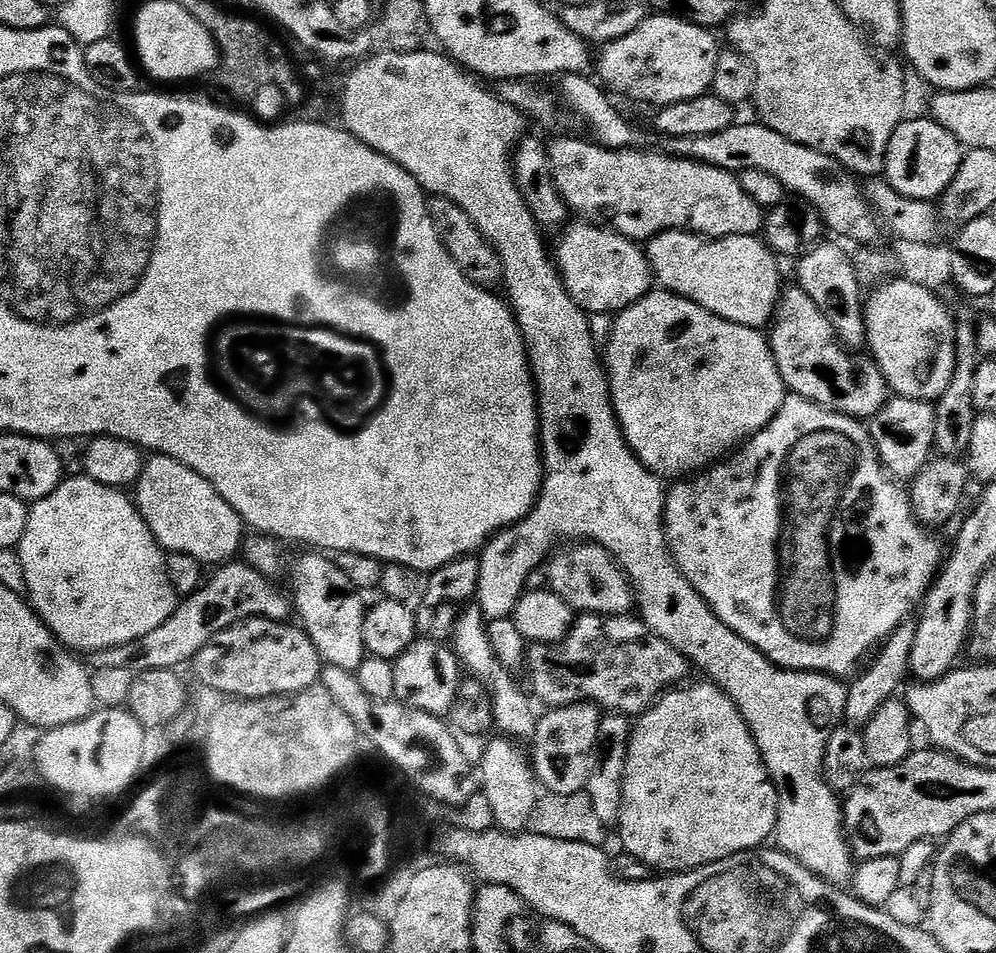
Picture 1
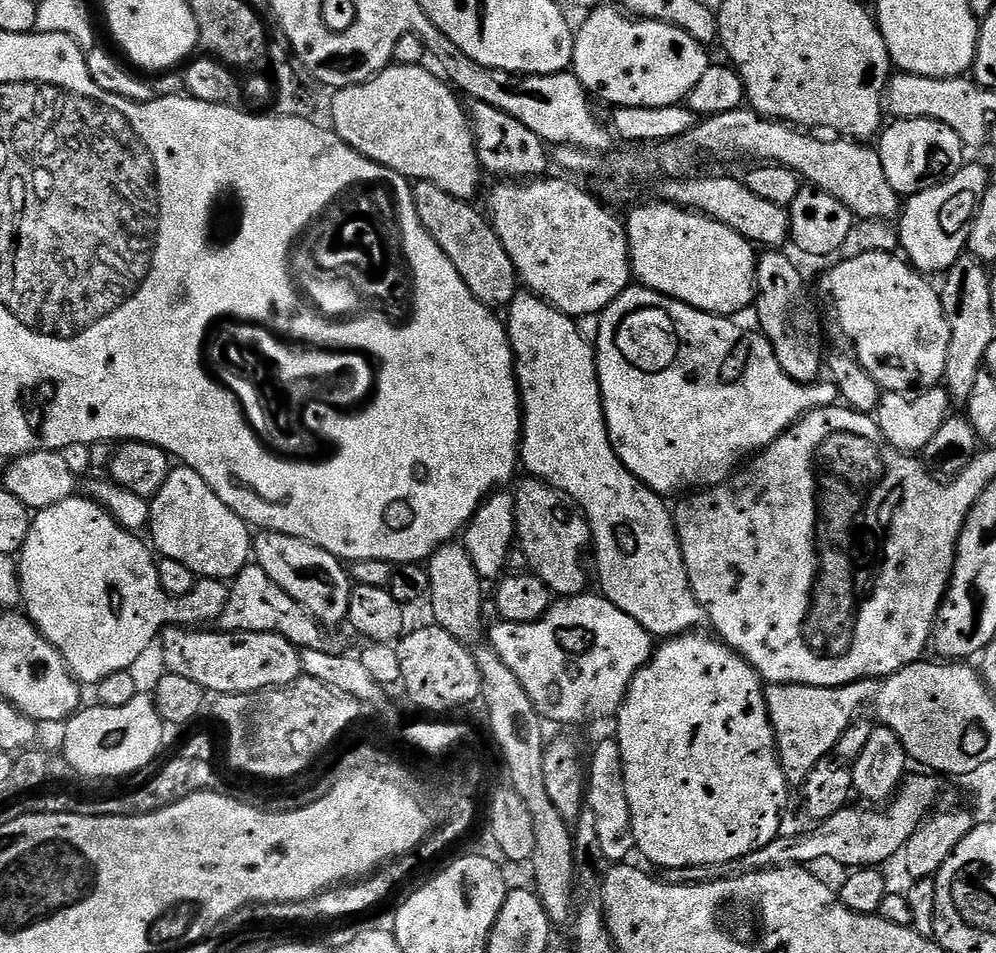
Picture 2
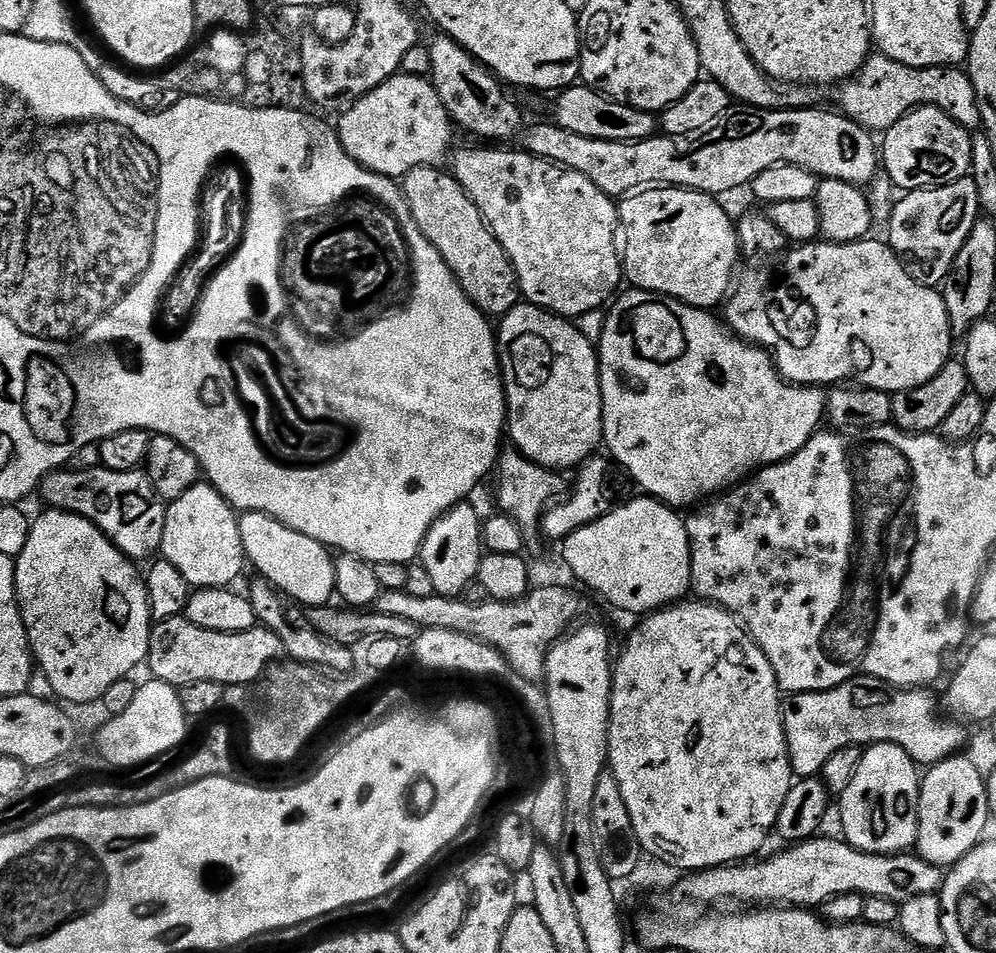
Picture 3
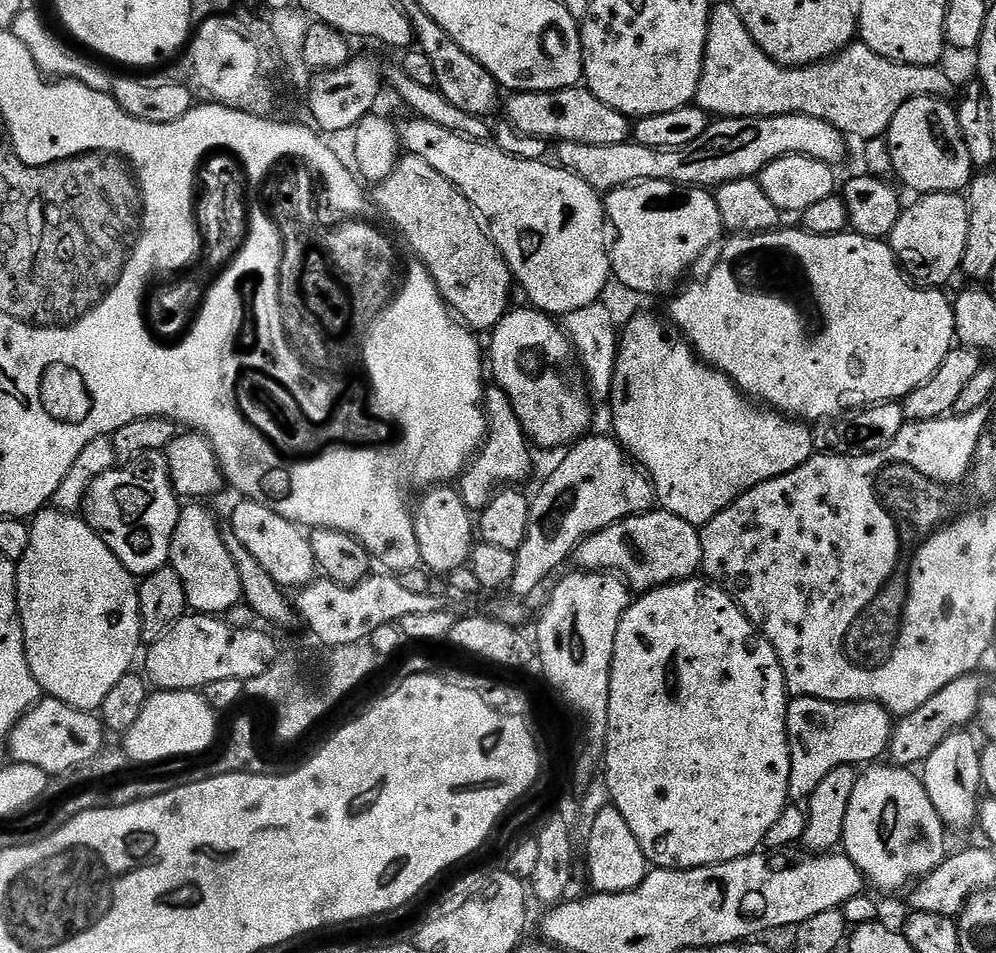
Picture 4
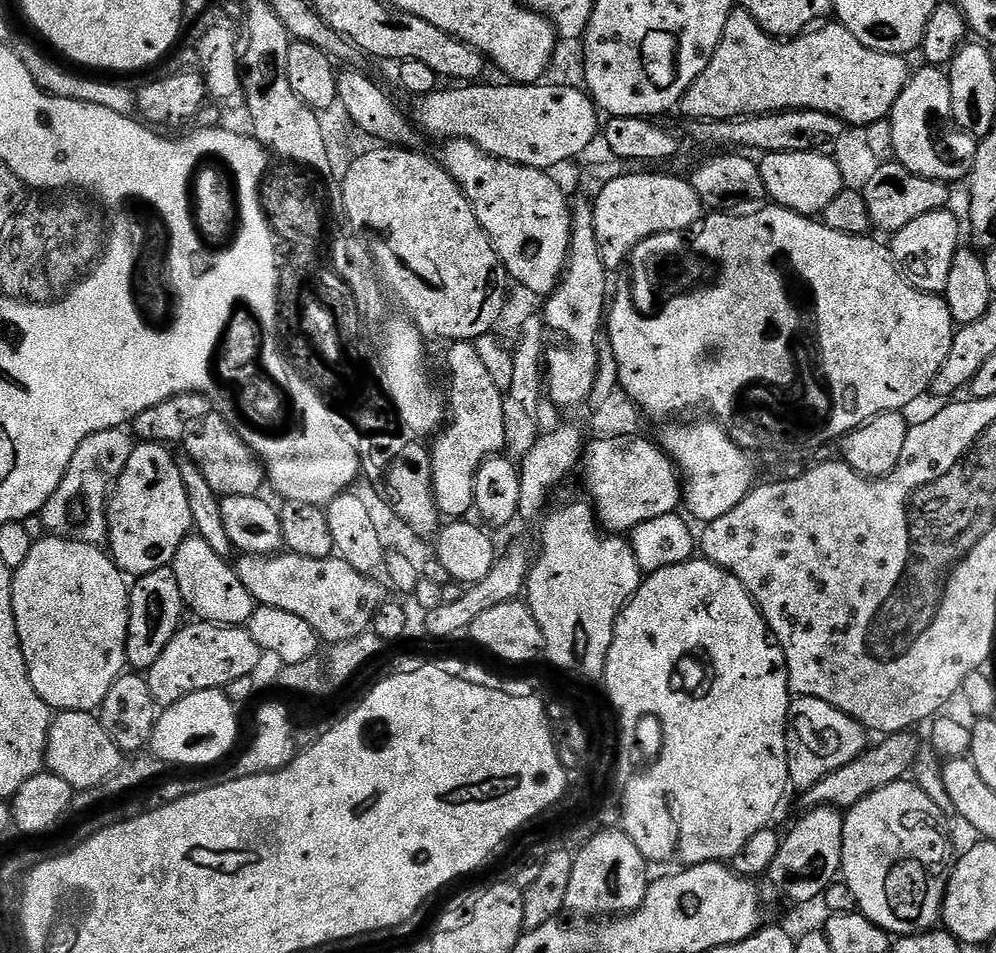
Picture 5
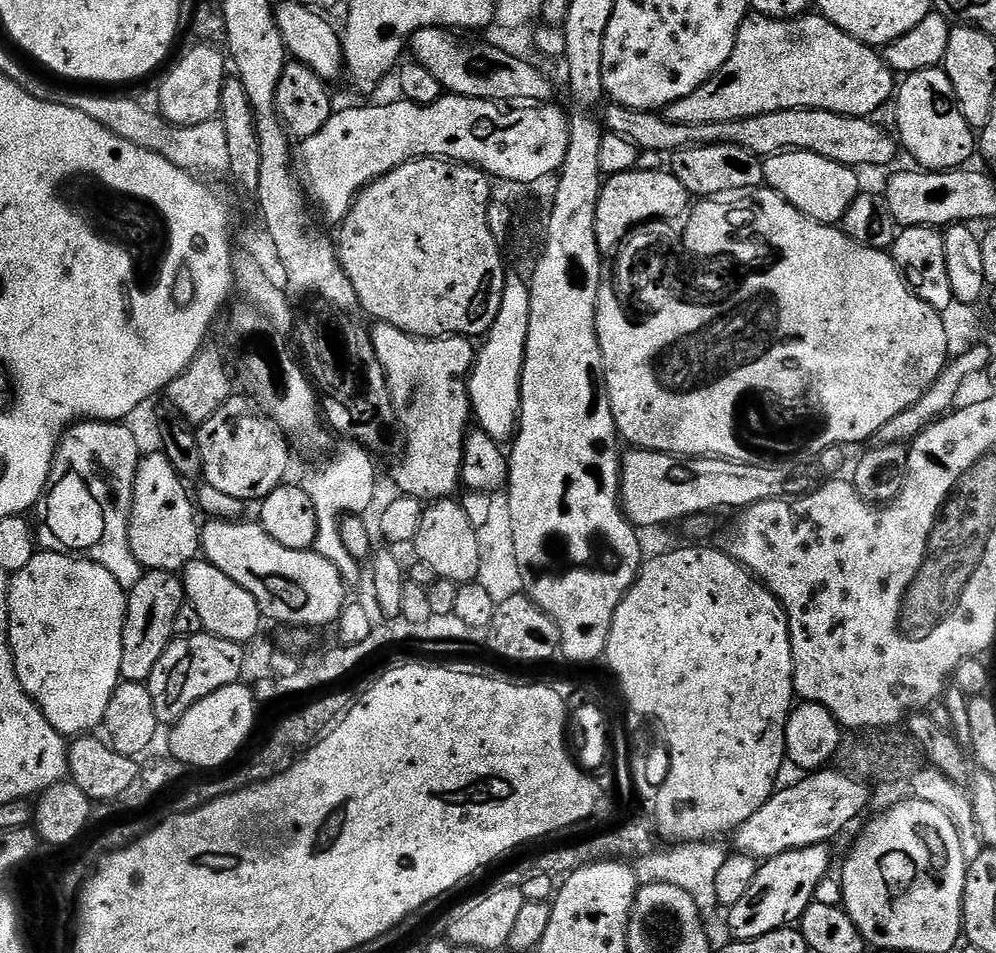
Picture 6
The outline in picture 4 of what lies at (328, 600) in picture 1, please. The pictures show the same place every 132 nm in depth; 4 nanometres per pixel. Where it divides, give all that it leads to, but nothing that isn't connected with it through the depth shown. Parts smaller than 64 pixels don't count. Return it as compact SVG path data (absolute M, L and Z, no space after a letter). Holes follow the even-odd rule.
M241 499L239 503L232 512L230 531L250 554L254 554L258 566L285 590L296 590L309 583L318 572L314 550L308 542L309 533L301 525L282 518L282 514L274 514L274 510L258 502Z

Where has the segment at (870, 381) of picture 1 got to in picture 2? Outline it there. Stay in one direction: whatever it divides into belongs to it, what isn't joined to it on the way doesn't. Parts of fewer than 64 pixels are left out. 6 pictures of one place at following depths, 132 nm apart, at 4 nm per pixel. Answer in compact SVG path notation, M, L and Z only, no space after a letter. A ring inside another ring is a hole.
M764 250L759 253L756 266L756 298L754 313L760 319L759 331L772 343L774 354L782 366L782 370L791 380L800 384L811 384L819 381L820 368L825 367L825 353L820 353L820 332L816 329L816 316L812 313L812 304L808 301L808 288L804 285L804 276L800 268L787 256L784 250Z

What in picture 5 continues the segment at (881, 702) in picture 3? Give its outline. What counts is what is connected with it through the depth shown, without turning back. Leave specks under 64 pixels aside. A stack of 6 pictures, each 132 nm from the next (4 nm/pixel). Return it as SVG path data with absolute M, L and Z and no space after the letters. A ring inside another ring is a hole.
M809 696L795 697L788 706L788 779L793 789L807 790L834 770L854 762L866 751L866 729L842 710Z

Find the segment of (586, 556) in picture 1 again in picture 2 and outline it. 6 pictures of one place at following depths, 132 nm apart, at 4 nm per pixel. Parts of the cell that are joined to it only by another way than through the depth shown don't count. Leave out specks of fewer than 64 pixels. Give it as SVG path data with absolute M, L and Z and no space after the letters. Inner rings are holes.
M524 479L528 480L522 481L520 489L514 492L515 543L528 559L531 575L542 578L557 597L585 595L589 588L584 551L593 547L591 526L583 515L563 508L565 497L556 489L548 487L543 480Z

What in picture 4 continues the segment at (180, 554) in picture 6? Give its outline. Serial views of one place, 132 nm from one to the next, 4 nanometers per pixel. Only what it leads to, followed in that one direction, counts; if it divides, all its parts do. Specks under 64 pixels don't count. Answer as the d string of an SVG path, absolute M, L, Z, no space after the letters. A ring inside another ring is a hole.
M163 451L149 452L131 466L117 466L102 474L84 496L82 518L110 546L110 550L137 578L143 578L169 563L174 526L182 504L172 489Z

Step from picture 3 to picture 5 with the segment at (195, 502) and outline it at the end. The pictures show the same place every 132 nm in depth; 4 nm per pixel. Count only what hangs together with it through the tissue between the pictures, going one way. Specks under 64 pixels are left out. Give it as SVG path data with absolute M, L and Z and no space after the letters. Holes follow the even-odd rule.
M189 534L178 546L178 554L174 554L170 565L174 578L178 578L178 590L182 590L184 607L193 617L210 624L247 625L253 610L258 606L251 594L242 586L240 575L235 567L223 556L210 550L210 542L201 536Z

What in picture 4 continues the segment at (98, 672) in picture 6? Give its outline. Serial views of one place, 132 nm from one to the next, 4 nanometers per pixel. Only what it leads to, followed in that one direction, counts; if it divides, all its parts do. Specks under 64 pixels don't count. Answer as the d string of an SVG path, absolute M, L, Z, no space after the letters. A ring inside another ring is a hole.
M48 506L31 517L30 546L16 564L16 611L20 613L30 674L45 697L95 713L112 687L133 671L136 651L142 648L137 577L118 562L110 546L79 515Z

